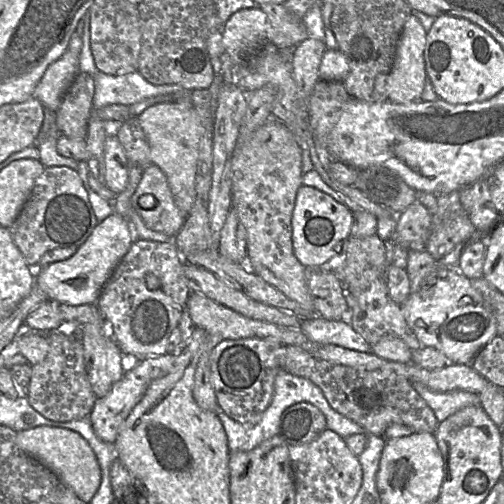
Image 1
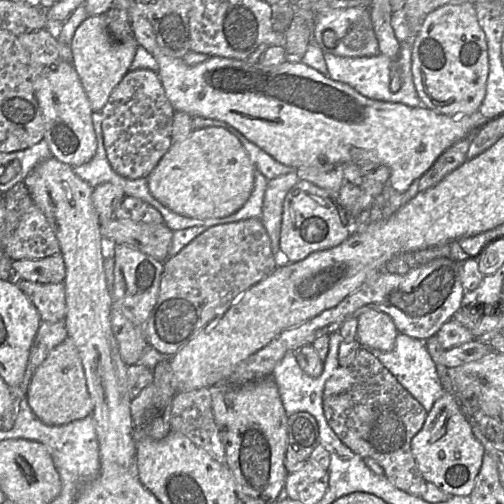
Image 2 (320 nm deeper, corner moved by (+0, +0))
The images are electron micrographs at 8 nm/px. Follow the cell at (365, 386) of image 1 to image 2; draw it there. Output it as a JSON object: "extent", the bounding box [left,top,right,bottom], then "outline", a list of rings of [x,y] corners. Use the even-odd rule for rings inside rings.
{"extent":[323,346,428,494],"outline":[[[361,346],[352,363],[339,366],[326,381],[323,409],[330,427],[354,453],[363,459],[373,458],[400,490],[423,494],[426,481],[413,456],[411,440],[423,427],[428,412],[370,349]]]}

